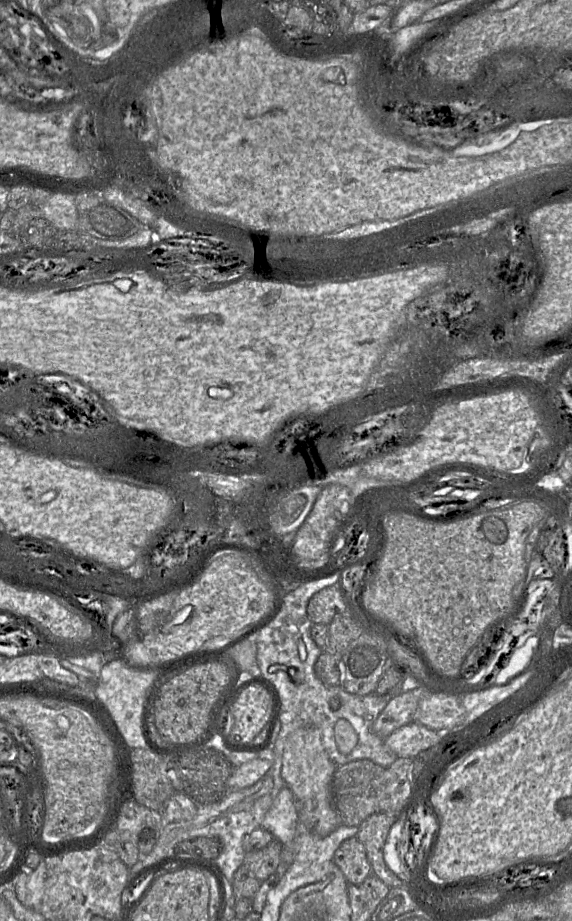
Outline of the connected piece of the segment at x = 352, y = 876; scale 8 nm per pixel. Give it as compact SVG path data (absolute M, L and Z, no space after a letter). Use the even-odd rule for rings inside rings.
M356 836L342 842L333 860L349 884L359 885L372 874L365 846Z

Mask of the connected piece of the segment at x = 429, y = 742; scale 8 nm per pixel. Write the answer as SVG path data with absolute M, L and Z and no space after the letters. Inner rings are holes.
M414 721L395 730L384 738L384 742L398 758L413 759L420 752L439 744L443 736L444 732L437 732Z

